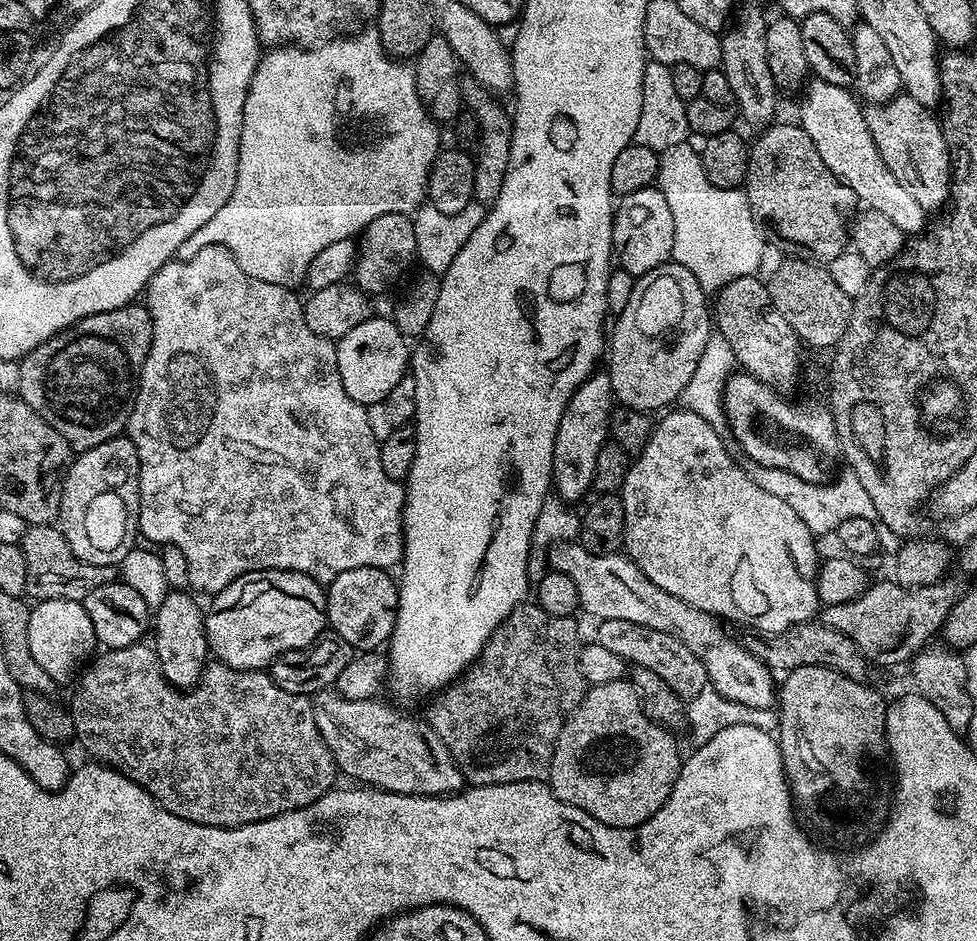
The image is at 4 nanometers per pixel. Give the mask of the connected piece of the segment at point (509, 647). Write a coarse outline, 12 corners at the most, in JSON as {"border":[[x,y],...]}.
{"border":[[519,604],[433,699],[469,785],[547,773],[586,691],[570,616]]}

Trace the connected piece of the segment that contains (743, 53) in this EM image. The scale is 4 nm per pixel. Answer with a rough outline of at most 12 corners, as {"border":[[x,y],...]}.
{"border":[[756,4],[723,33],[720,68],[740,116],[764,126],[778,95]]}

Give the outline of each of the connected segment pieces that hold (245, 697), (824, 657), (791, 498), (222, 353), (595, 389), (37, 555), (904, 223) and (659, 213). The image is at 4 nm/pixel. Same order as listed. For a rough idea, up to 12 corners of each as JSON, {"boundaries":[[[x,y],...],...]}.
{"boundaries":[[[147,643],[79,673],[93,761],[241,828],[332,791],[314,704]],[[822,622],[748,630],[746,651],[776,674],[826,666],[867,681],[870,665]],[[752,464],[752,481],[775,494],[817,537],[850,518],[876,520],[852,471],[811,484]],[[152,276],[139,535],[197,593],[404,559],[291,287]],[[597,370],[574,390],[554,438],[552,488],[593,491],[609,443],[612,383]],[[29,525],[21,548],[35,601],[81,602],[115,583],[82,562],[59,527]],[[809,79],[798,123],[864,208],[930,220],[890,174],[849,89]],[[649,186],[619,197],[615,263],[641,276],[672,260],[674,218]]]}

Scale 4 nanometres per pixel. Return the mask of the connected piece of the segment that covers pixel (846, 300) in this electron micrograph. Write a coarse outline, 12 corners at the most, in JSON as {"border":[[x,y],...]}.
{"border":[[788,260],[770,298],[807,347],[835,349],[854,303],[823,263]]}

